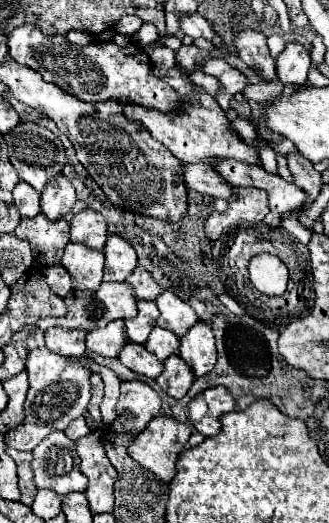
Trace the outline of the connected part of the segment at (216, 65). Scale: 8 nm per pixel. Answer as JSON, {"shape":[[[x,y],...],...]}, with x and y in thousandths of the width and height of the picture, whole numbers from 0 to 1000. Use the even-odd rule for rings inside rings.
{"shape":[[[632,109],[614,124],[602,124],[602,136],[663,151],[669,166],[657,174],[657,193],[681,212],[699,208],[699,189],[717,178],[729,178],[754,159],[748,147],[723,132],[699,128],[681,113],[663,113],[663,109]]]}

